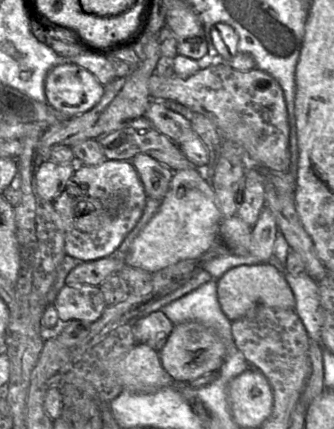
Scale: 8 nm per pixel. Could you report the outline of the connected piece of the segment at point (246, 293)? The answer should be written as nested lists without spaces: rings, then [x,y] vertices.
[[[269,263],[241,265],[217,279],[217,297],[220,307],[232,323],[258,305],[295,310],[295,298],[283,273]]]

